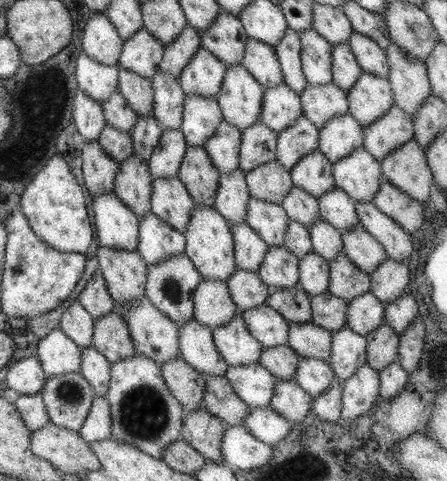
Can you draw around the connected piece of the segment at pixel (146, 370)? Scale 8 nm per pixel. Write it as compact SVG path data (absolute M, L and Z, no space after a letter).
M136 355L112 363L109 390L105 395L111 407L111 438L128 443L161 460L164 449L182 437L187 413L170 393L161 366L146 356Z

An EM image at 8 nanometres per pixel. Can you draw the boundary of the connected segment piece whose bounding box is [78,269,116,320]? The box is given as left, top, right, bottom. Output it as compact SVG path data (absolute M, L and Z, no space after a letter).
M98 269L98 271L91 276L88 283L86 283L84 290L80 293L78 301L95 320L102 317L102 315L116 311L114 299L112 299L112 295L108 293L106 281L100 269Z

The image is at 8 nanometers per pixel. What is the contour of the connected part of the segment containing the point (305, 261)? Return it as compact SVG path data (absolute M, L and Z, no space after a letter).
M313 250L299 262L299 284L311 297L329 290L329 262Z

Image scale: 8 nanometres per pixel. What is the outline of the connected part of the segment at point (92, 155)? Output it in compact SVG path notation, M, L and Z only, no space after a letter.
M85 141L82 162L85 185L92 198L114 192L119 164L104 151L99 141Z

